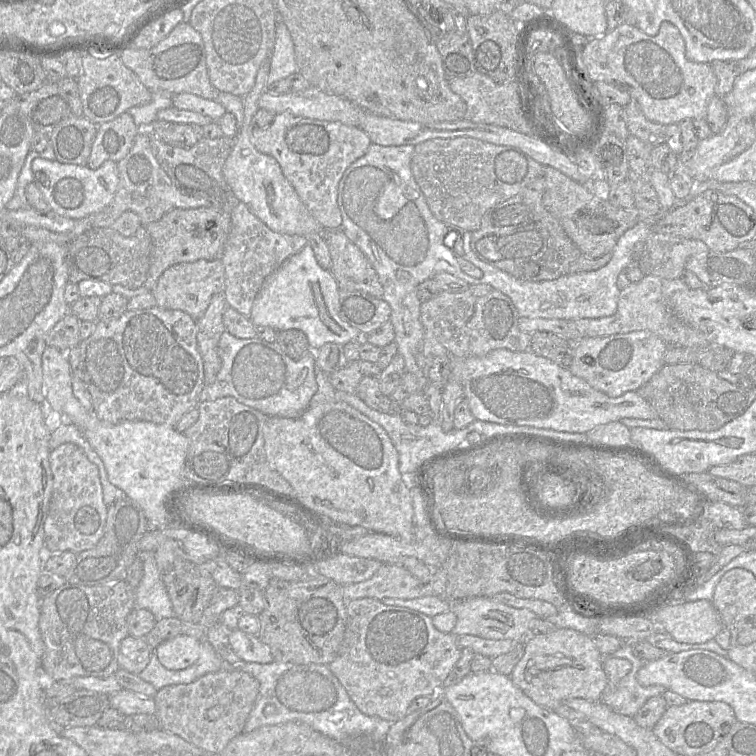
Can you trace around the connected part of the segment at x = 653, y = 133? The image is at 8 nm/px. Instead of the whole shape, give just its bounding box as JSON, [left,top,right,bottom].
[624,98,667,147]

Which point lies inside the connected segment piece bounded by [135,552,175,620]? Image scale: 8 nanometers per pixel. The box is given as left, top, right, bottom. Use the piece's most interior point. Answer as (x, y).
(151, 594)

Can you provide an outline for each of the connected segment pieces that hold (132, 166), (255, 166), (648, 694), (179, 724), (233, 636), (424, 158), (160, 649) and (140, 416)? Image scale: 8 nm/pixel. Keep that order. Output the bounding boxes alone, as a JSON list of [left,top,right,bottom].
[[20,130,209,245],[223,58,324,235],[601,642,667,717],[154,670,259,754],[229,629,274,664],[411,137,543,232],[154,635,201,670],[78,306,204,426]]

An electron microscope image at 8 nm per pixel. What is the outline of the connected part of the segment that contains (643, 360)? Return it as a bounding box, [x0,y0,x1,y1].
[568,330,669,398]

